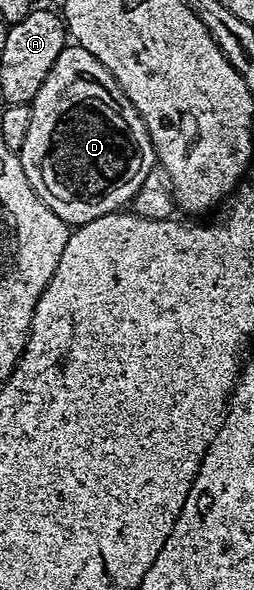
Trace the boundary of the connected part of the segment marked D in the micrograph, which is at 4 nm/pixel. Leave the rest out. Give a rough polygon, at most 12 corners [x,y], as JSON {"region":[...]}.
{"region":[[67,46],[20,159],[68,226],[125,209],[156,166],[116,78]]}

